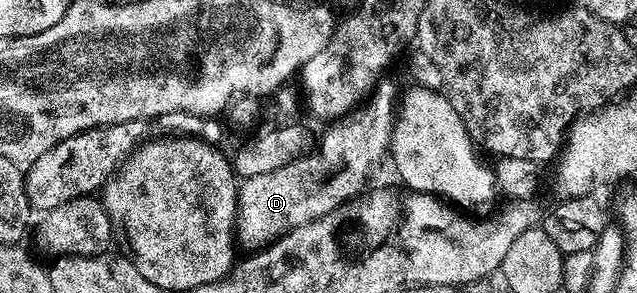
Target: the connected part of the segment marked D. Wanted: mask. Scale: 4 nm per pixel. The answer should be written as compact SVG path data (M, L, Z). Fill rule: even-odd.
M384 79L362 106L331 122L316 151L290 159L280 169L260 177L242 179L238 188L236 243L253 253L294 228L331 215L364 192L370 171L391 150L396 120L396 87Z

